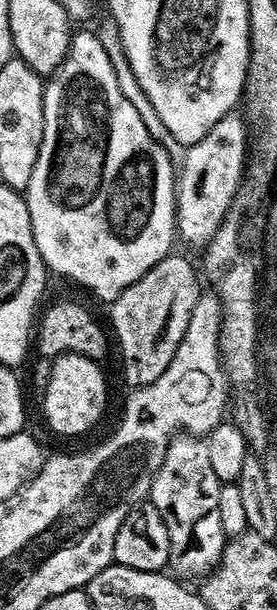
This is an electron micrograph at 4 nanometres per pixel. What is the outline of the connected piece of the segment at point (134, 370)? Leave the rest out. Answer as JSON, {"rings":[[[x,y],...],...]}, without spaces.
{"rings":[[[172,252],[153,264],[141,280],[129,284],[129,288],[125,288],[121,296],[110,303],[110,329],[114,341],[115,338],[119,341],[119,354],[123,357],[123,374],[127,377],[128,387],[147,386],[157,380],[165,368],[169,368],[169,360],[173,360],[173,352],[177,352],[177,344],[181,344],[181,336],[185,336],[189,318],[202,293],[196,265],[194,268],[178,252]]]}

